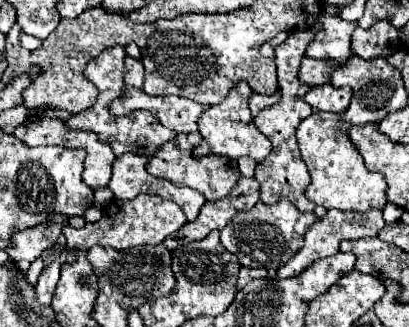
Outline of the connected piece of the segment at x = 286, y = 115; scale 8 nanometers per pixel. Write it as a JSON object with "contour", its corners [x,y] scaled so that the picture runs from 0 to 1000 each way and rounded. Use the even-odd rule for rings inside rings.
{"contour":[[[763,92],[709,98],[704,122],[670,147],[670,196],[680,202],[680,251],[685,251],[685,312],[660,330],[636,336],[621,361],[626,391],[641,410],[650,410],[650,422],[665,434],[660,477],[650,489],[641,489],[641,502],[626,508],[626,550],[636,557],[636,612],[645,624],[675,624],[675,599],[699,599],[738,648],[765,648],[773,630],[741,590],[758,563],[758,532],[733,477],[729,428],[724,428],[724,391],[733,385],[733,373],[743,361],[753,361],[763,349],[758,318],[743,312],[743,287],[758,275],[758,263],[743,263],[729,251],[733,177],[748,159],[758,122],[768,122]],[[729,581],[738,581],[731,596],[733,584]]]}

